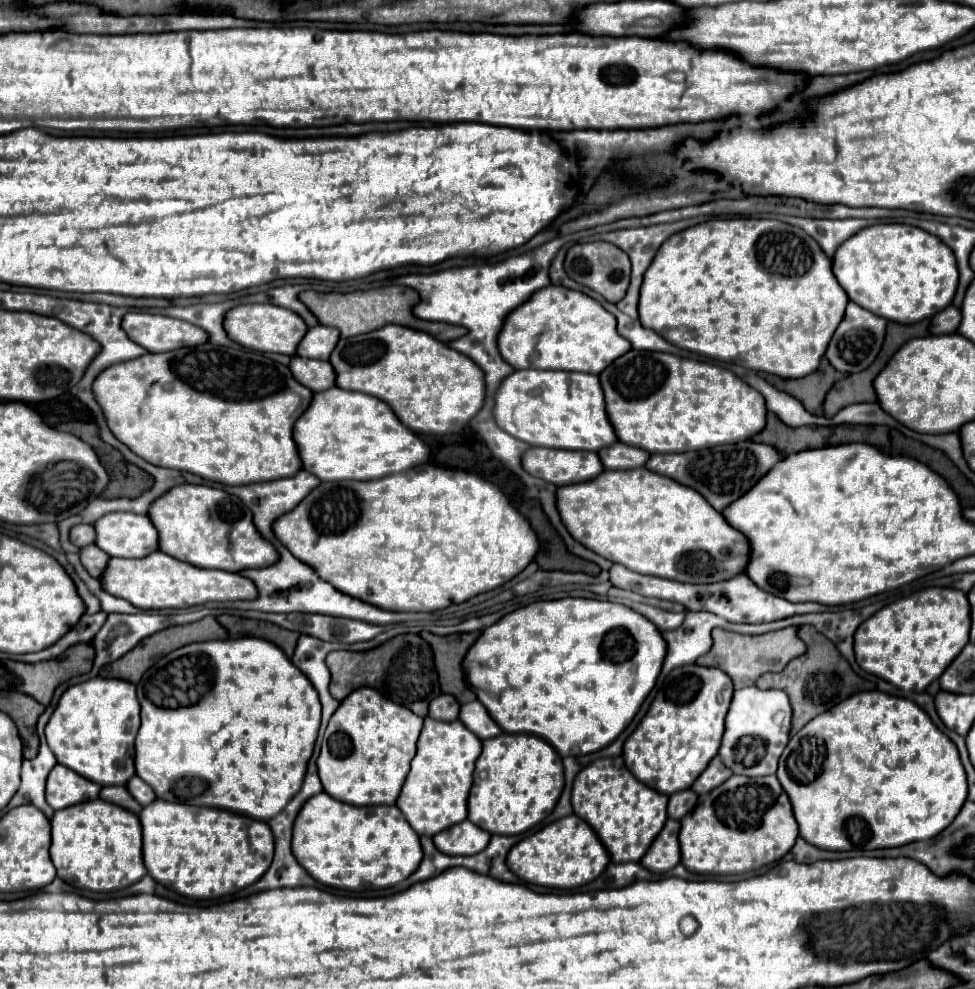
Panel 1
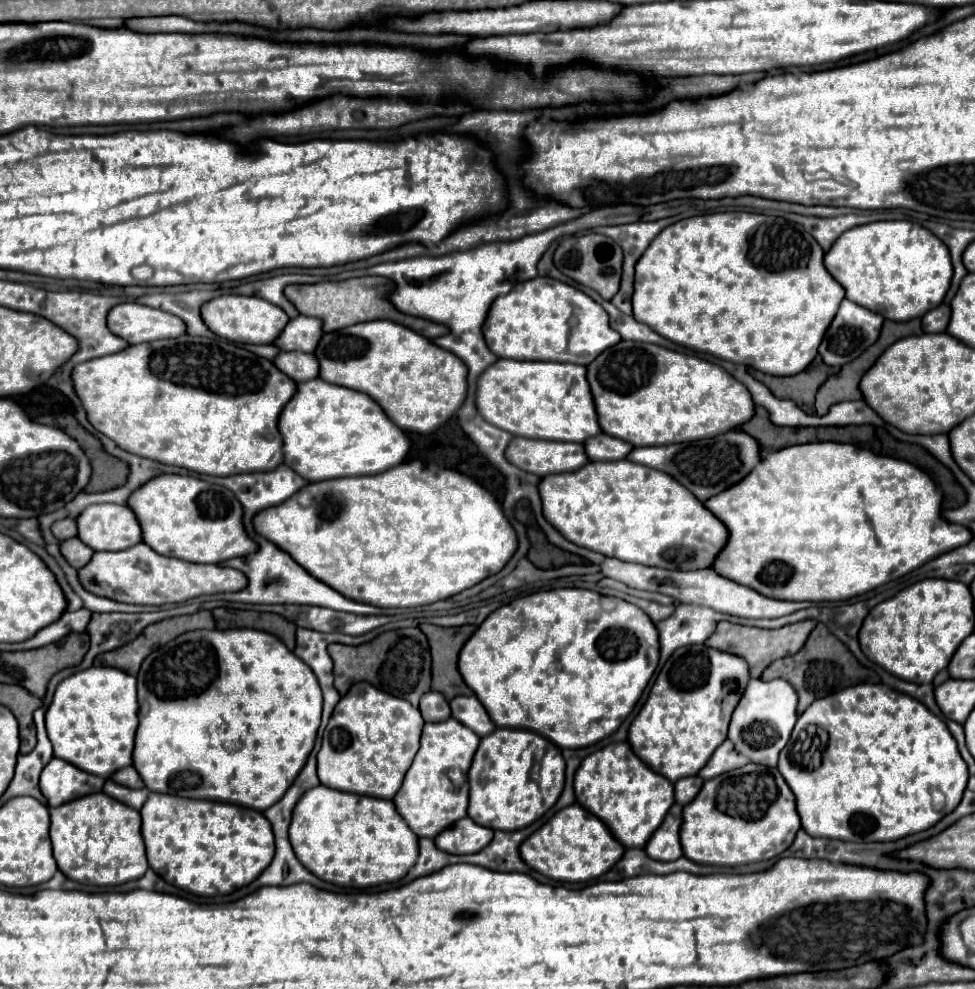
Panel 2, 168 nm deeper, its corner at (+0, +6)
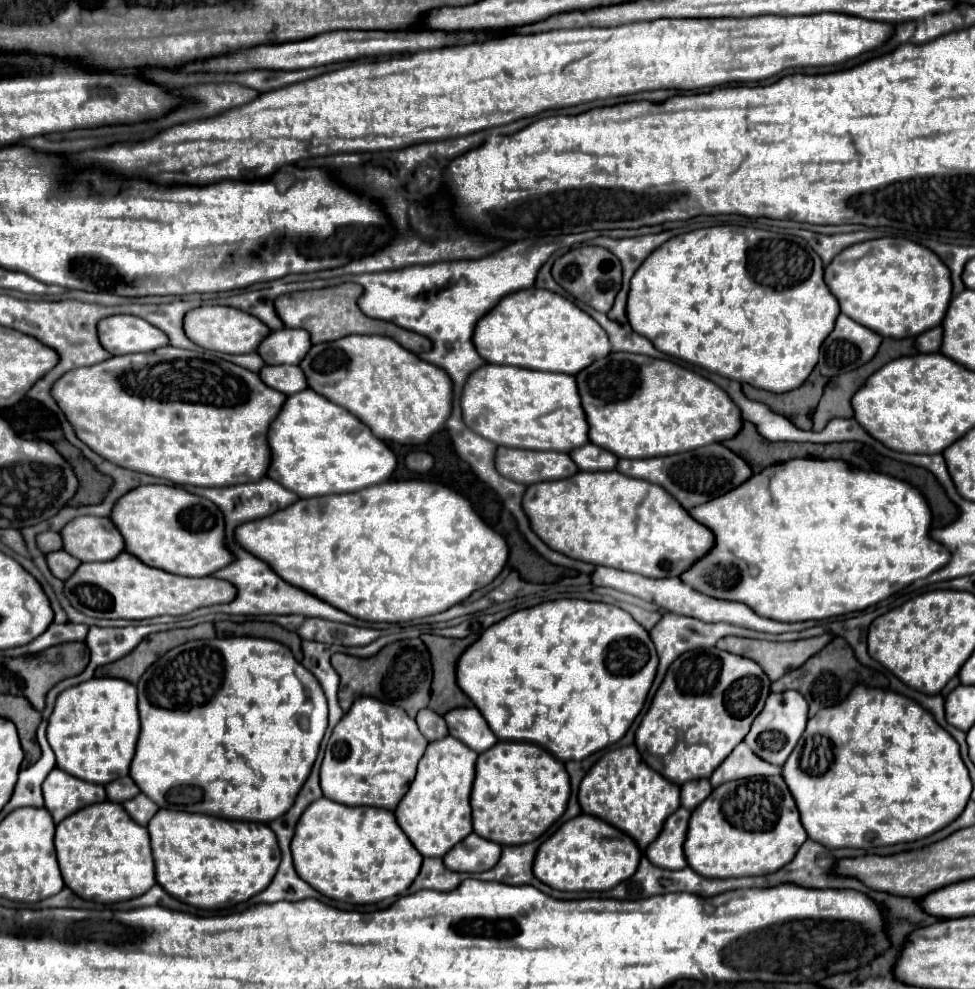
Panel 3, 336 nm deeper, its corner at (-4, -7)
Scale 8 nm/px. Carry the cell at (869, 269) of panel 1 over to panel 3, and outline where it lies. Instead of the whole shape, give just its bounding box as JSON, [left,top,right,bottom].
[824,238,952,338]

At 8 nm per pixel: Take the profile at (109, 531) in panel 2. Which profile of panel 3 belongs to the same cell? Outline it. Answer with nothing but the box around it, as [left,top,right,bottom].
[60,516,126,562]

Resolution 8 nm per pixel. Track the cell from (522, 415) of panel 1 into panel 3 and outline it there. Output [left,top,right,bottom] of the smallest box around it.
[462,364,588,452]

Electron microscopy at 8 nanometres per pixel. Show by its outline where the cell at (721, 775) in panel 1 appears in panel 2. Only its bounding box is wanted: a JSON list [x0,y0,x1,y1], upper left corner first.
[698,739,748,779]

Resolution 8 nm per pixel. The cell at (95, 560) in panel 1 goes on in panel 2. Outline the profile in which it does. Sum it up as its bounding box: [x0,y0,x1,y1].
[60,537,94,569]

